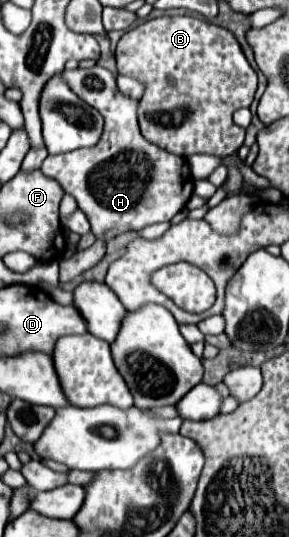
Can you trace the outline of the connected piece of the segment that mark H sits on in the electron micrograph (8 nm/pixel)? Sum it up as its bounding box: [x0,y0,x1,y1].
[41,65,193,283]

